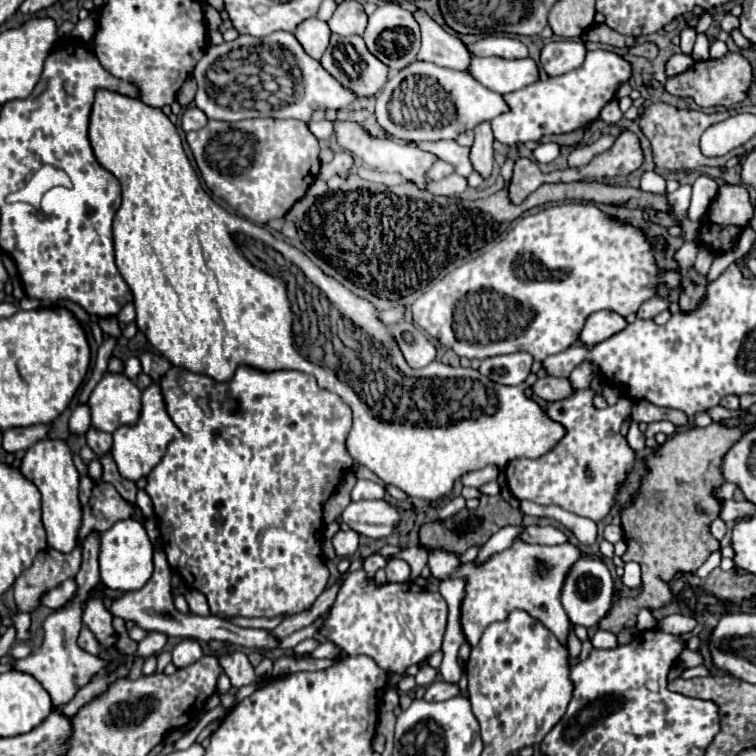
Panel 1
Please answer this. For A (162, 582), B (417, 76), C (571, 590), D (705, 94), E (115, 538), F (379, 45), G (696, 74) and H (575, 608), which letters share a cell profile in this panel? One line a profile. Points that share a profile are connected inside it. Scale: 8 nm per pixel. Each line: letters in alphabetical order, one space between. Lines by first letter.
A
B
C H
D G
E
F

